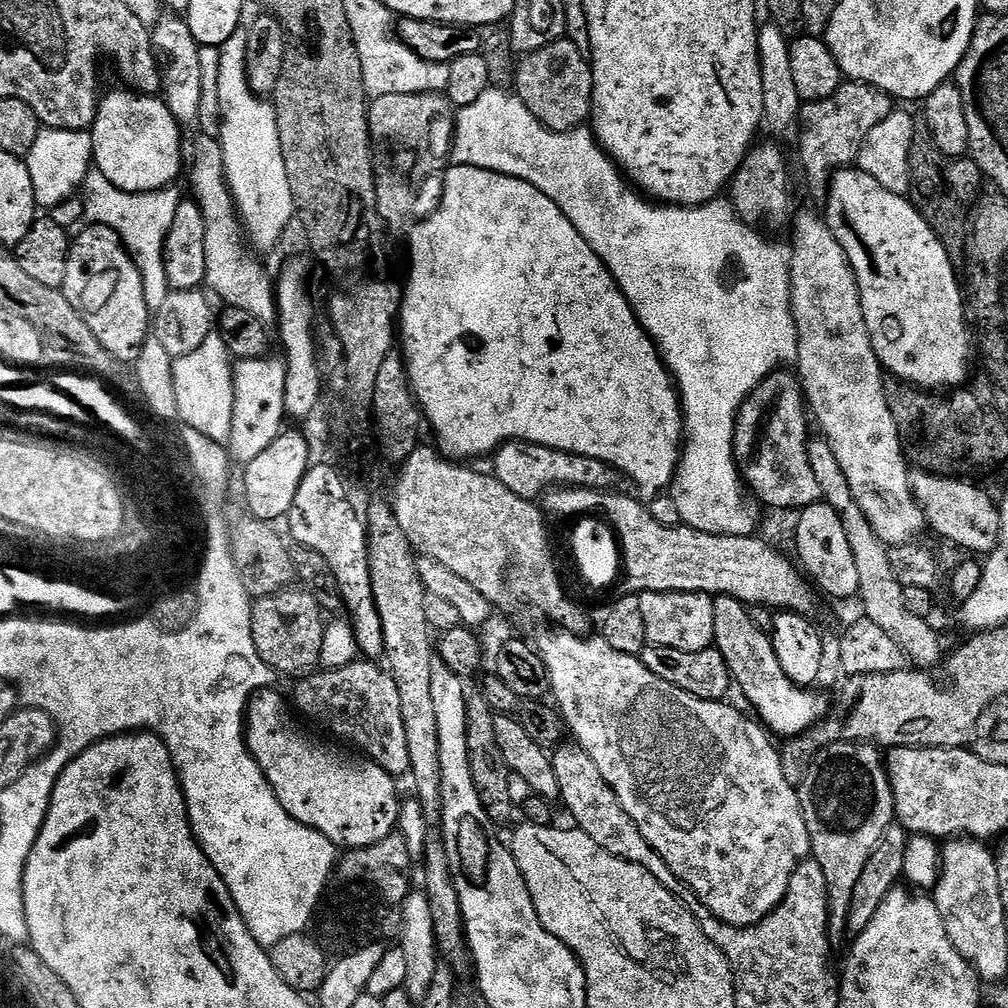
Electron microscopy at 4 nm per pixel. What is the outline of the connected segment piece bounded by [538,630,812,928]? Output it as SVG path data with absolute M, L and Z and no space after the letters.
M552 630L549 636L542 637L540 644L538 643L540 657L548 671L550 692L553 697L556 695L554 704L564 717L567 731L571 734L573 732L576 735L575 743L583 748L584 753L590 758L594 758L598 770L602 770L602 778L606 778L606 782L622 802L626 814L634 818L646 842L650 842L650 846L663 858L666 866L670 866L677 881L681 885L685 884L720 919L721 925L752 928L756 924L761 924L784 901L794 870L802 861L809 859L812 851L810 834L806 830L806 822L800 809L800 797L782 770L777 745L772 745L773 737L769 735L763 724L757 722L751 715L743 716L738 709L731 708L728 702L703 700L670 682L657 680L650 674L650 670L646 670L639 656L622 654L602 638L588 639L587 635L576 636L572 632Z

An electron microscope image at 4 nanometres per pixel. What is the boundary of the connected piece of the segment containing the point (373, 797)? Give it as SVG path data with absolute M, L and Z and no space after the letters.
M261 688L248 701L246 713L246 747L256 760L278 802L299 824L318 830L329 842L344 850L365 848L382 842L397 831L401 794L396 793L397 781L385 768L363 754L343 752L332 744L323 744L312 736L303 736L292 721L293 713L282 697L272 688Z

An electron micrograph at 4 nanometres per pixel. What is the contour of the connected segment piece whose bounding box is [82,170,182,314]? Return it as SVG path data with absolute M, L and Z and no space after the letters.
M92 170L84 179L83 196L87 223L101 224L103 228L114 230L114 234L118 234L142 278L142 294L146 298L149 313L155 314L170 293L164 266L164 243L175 211L182 201L179 190L176 186L169 186L160 188L157 192L127 192L111 184L102 173Z

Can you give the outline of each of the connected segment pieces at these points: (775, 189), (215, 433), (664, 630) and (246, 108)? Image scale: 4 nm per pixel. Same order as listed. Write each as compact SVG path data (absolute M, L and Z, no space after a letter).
M764 144L760 149L749 151L748 157L740 163L730 185L730 203L736 209L737 216L746 224L759 225L759 220L765 220L768 224L784 224L793 215L792 212L792 176L788 173L788 160L784 152L776 144Z
M211 334L198 350L172 361L174 398L177 400L179 419L222 445L227 445L231 438L234 418L233 367L234 361L219 334Z
M641 592L642 618L646 621L646 634L649 645L657 648L673 648L697 652L713 647L716 642L716 602L706 592Z
M233 31L228 41L219 47L220 61L218 62L218 98L220 105L218 113L224 121L220 124L218 139L221 144L225 162L225 178L228 181L228 189L232 193L232 201L235 204L235 215L238 217L247 239L252 239L256 248L272 248L284 236L288 223L293 223L297 215L296 203L292 201L290 194L290 178L286 178L286 162L282 158L282 142L278 142L278 122L276 110L271 103L263 104L261 97L253 92L248 85L247 76L244 73L244 58L248 45L247 31Z

